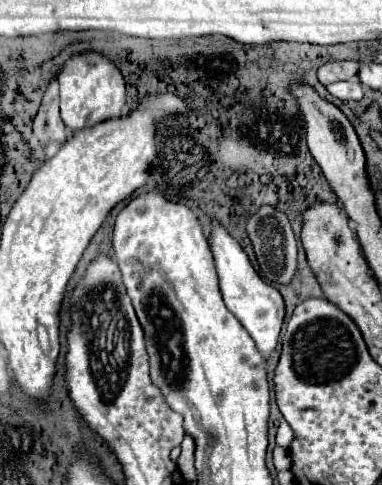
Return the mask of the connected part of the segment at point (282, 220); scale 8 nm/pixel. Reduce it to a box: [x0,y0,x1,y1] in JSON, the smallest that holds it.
[247,206,297,284]

